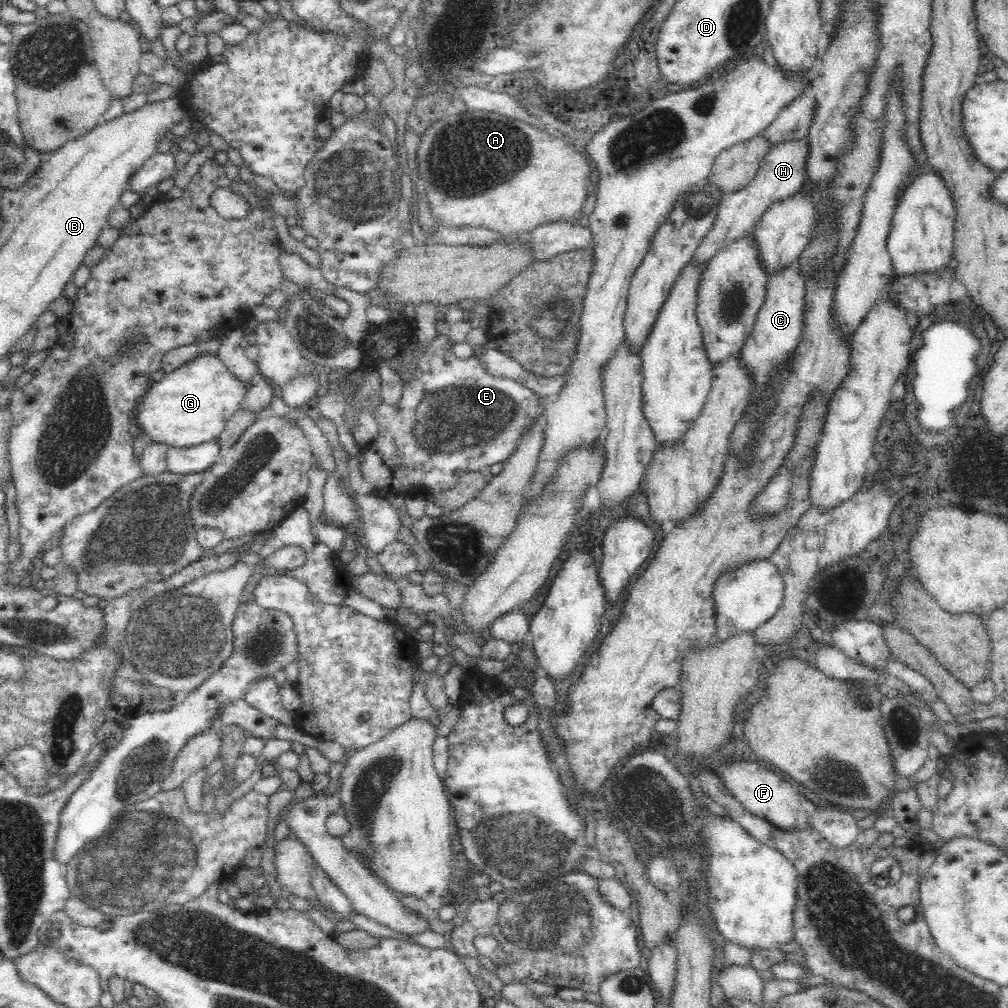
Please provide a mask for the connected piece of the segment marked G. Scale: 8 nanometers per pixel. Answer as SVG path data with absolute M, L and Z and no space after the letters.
M202 353L194 357L194 360L185 362L180 368L166 373L160 381L153 382L138 402L134 412L137 414L141 431L144 432L142 436L149 441L163 442L169 447L176 448L196 446L217 438L231 416L240 409L240 402L247 390L248 387L227 369L217 354Z

